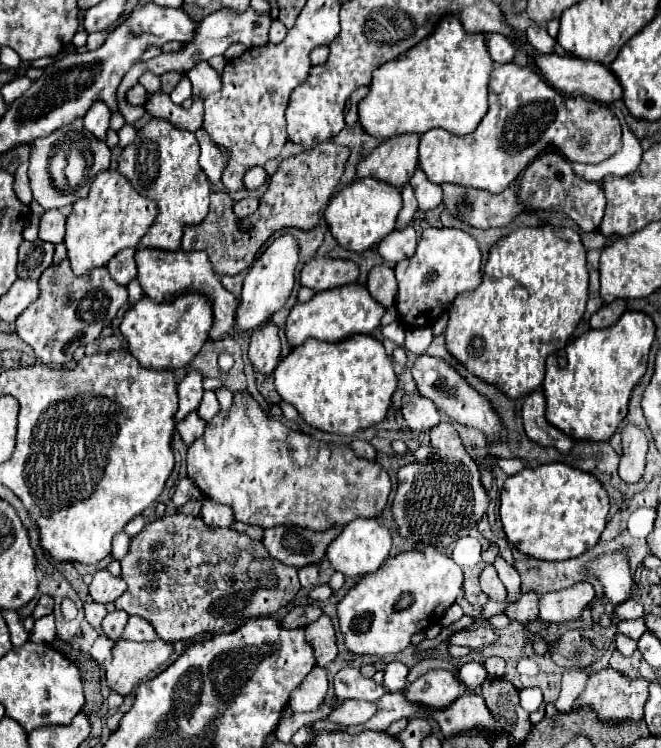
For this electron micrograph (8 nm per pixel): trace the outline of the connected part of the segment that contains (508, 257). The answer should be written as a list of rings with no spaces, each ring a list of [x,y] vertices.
[[[540,225],[537,227],[523,227],[515,232],[511,232],[509,236],[505,236],[503,240],[499,240],[491,252],[489,252],[489,258],[487,258],[487,264],[485,264],[485,270],[483,270],[483,282],[479,288],[475,288],[473,292],[463,292],[459,294],[451,308],[449,308],[449,324],[447,324],[447,330],[445,330],[445,342],[447,342],[447,352],[457,358],[467,372],[471,372],[473,376],[477,376],[479,380],[487,382],[487,384],[493,384],[497,386],[505,396],[517,400],[517,398],[523,398],[535,390],[541,388],[541,382],[543,382],[543,376],[545,376],[545,360],[547,356],[551,356],[553,352],[557,352],[559,348],[565,348],[573,330],[577,328],[579,320],[583,318],[583,312],[585,312],[585,304],[587,304],[587,282],[589,282],[589,276],[587,276],[587,260],[585,260],[585,248],[583,248],[583,242],[581,242],[580,235],[577,231],[571,228],[557,228],[551,225]]]

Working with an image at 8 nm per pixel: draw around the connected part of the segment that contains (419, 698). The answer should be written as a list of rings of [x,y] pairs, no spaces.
[[[431,670],[423,678],[409,684],[403,694],[411,704],[443,710],[451,706],[465,690],[447,670]]]

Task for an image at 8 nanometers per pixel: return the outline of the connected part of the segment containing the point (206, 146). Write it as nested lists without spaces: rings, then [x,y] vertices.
[[[203,128],[197,130],[195,136],[197,136],[199,146],[201,146],[201,160],[199,160],[199,164],[205,170],[209,182],[211,184],[219,184],[223,168],[227,164],[227,154],[215,148],[215,142],[207,136],[207,132],[203,132]]]

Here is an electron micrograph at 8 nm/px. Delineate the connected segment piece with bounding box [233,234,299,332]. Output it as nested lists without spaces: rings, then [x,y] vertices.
[[[285,234],[275,238],[269,248],[263,252],[263,256],[251,266],[243,280],[243,290],[241,290],[241,302],[235,314],[235,332],[247,332],[257,328],[259,324],[267,322],[289,298],[293,284],[295,284],[295,266],[299,260],[299,244],[295,242],[293,236]]]

